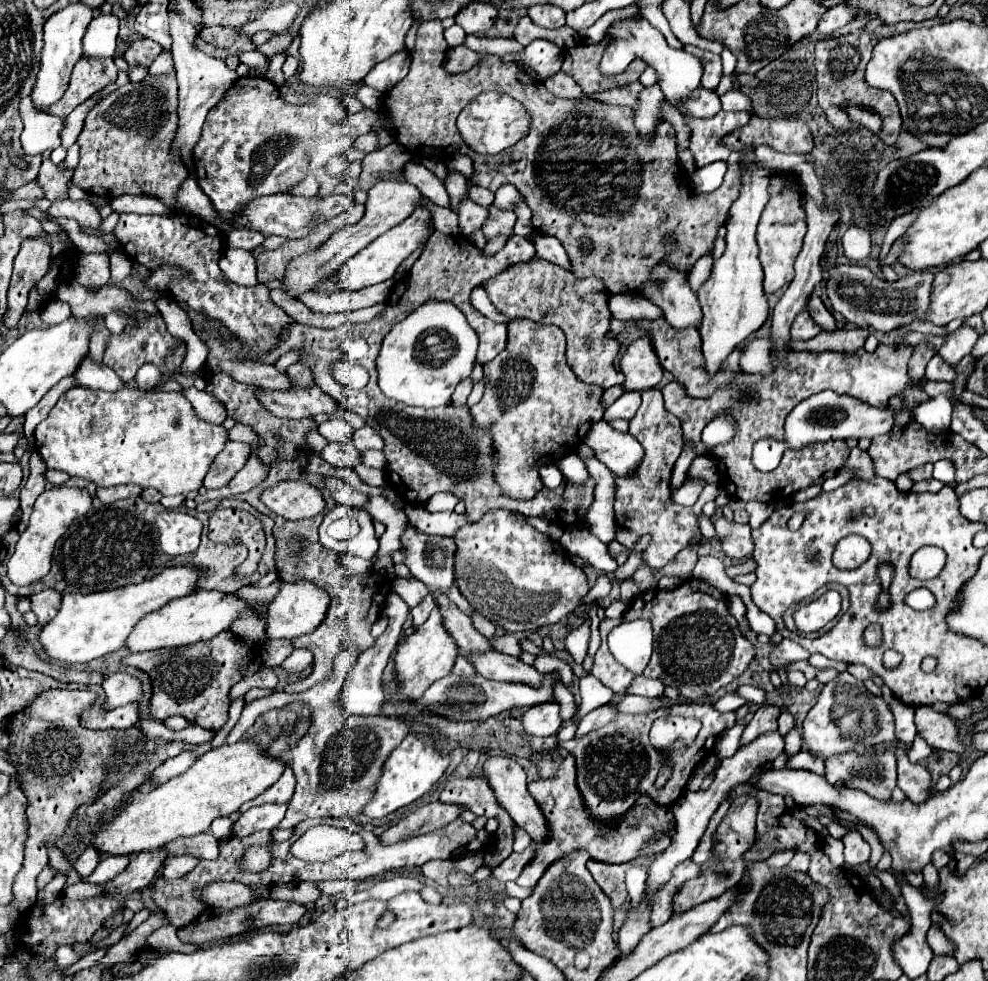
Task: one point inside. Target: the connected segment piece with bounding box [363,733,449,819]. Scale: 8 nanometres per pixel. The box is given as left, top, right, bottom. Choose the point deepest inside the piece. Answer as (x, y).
(414, 767)

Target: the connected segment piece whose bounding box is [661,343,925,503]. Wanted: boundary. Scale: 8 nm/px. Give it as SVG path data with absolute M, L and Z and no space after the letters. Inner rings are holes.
M879 345L873 353L867 353L865 349L851 351L851 353L813 353L813 351L793 351L789 355L789 365L775 367L773 375L761 377L761 375L749 375L741 373L737 375L727 387L715 391L707 399L691 399L685 395L683 387L679 383L671 381L661 391L665 397L665 407L673 415L677 415L683 423L685 441L695 443L695 449L699 455L705 453L703 443L699 439L705 423L713 419L719 411L731 409L737 417L737 435L721 447L715 447L709 451L709 455L717 461L719 467L719 483L727 491L729 497L741 499L741 501L763 501L773 503L779 499L785 499L791 493L797 493L801 489L807 489L809 485L819 485L829 477L837 475L837 469L843 467L849 447L845 441L829 441L815 447L805 447L799 451L785 451L779 467L775 471L763 473L751 465L751 447L765 437L773 437L777 441L783 439L783 423L789 411L803 399L807 399L813 393L819 393L823 389L831 389L835 393L847 393L853 395L873 407L887 407L887 401L911 387L923 389L925 377L919 381L911 381L907 373L907 363L911 359L913 347L901 345L901 347L889 347Z

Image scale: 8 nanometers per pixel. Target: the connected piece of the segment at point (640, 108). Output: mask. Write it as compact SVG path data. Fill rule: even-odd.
M651 85L639 95L639 105L633 109L635 111L635 127L643 137L651 137L655 131L655 125L661 121L659 105L663 101L663 93L659 85Z

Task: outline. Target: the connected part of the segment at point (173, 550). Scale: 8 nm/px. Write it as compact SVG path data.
M163 511L157 515L159 543L167 555L191 553L199 547L201 521L179 511Z

